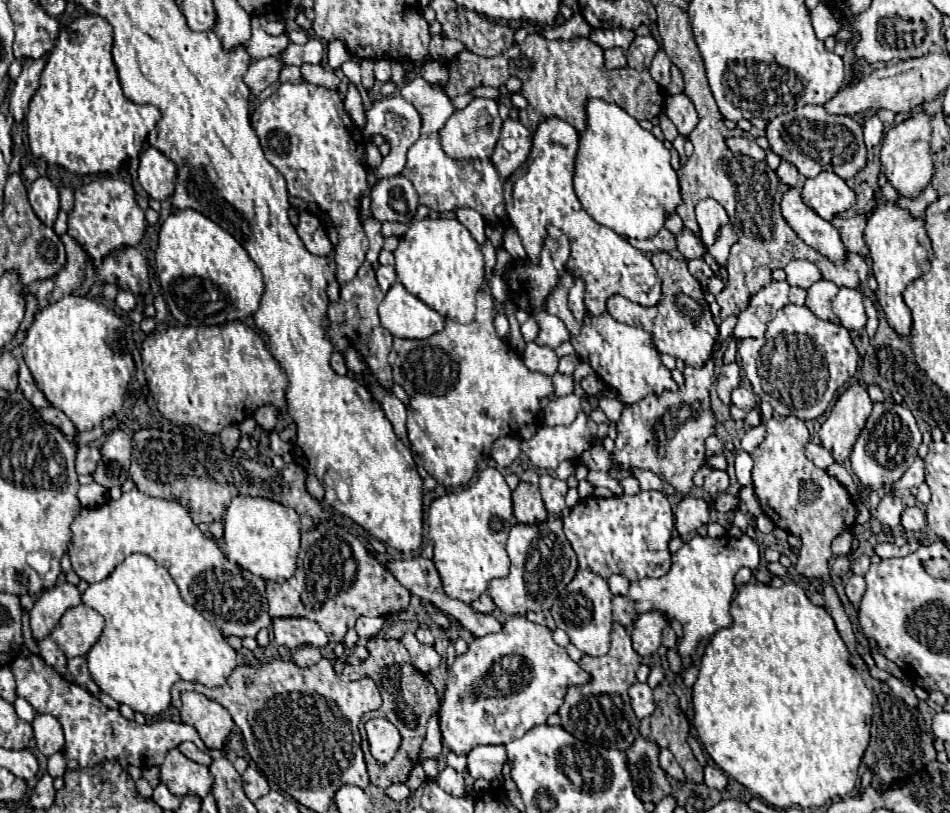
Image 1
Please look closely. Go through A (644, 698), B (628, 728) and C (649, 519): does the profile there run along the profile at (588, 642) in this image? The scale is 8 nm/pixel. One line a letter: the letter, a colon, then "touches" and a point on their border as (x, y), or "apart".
A: apart
B: touches (608, 649)
C: touches (594, 572)

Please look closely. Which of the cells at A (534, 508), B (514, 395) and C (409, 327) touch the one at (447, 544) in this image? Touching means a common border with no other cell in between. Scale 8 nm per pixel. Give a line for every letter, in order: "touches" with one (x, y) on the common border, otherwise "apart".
A: touches (512, 507)
B: touches (465, 486)
C: apart

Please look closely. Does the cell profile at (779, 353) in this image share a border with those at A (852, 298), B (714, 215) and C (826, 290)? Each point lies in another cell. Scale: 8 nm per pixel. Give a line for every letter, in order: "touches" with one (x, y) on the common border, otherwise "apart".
A: touches (843, 326)
B: apart
C: touches (817, 315)

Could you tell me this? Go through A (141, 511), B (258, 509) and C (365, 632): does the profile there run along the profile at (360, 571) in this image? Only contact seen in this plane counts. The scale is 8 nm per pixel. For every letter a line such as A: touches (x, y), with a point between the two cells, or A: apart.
A: touches (267, 601)
B: touches (296, 564)
C: touches (368, 616)

